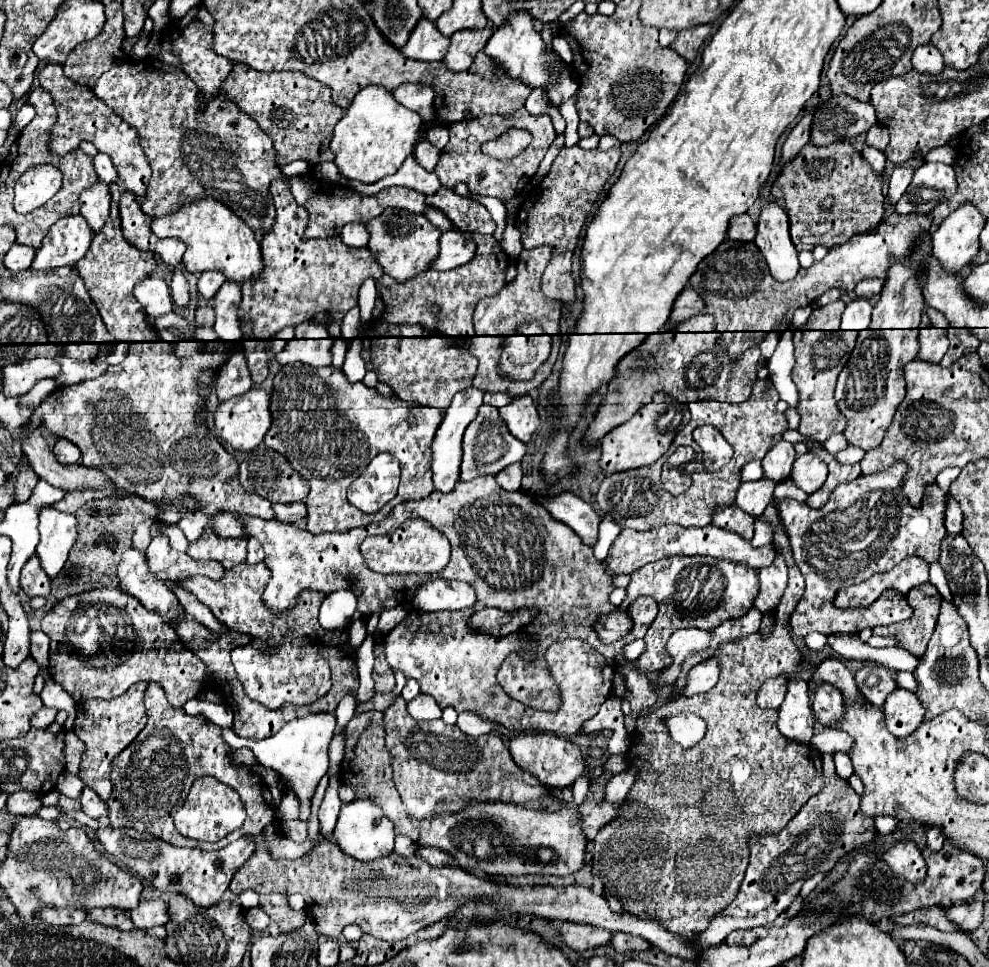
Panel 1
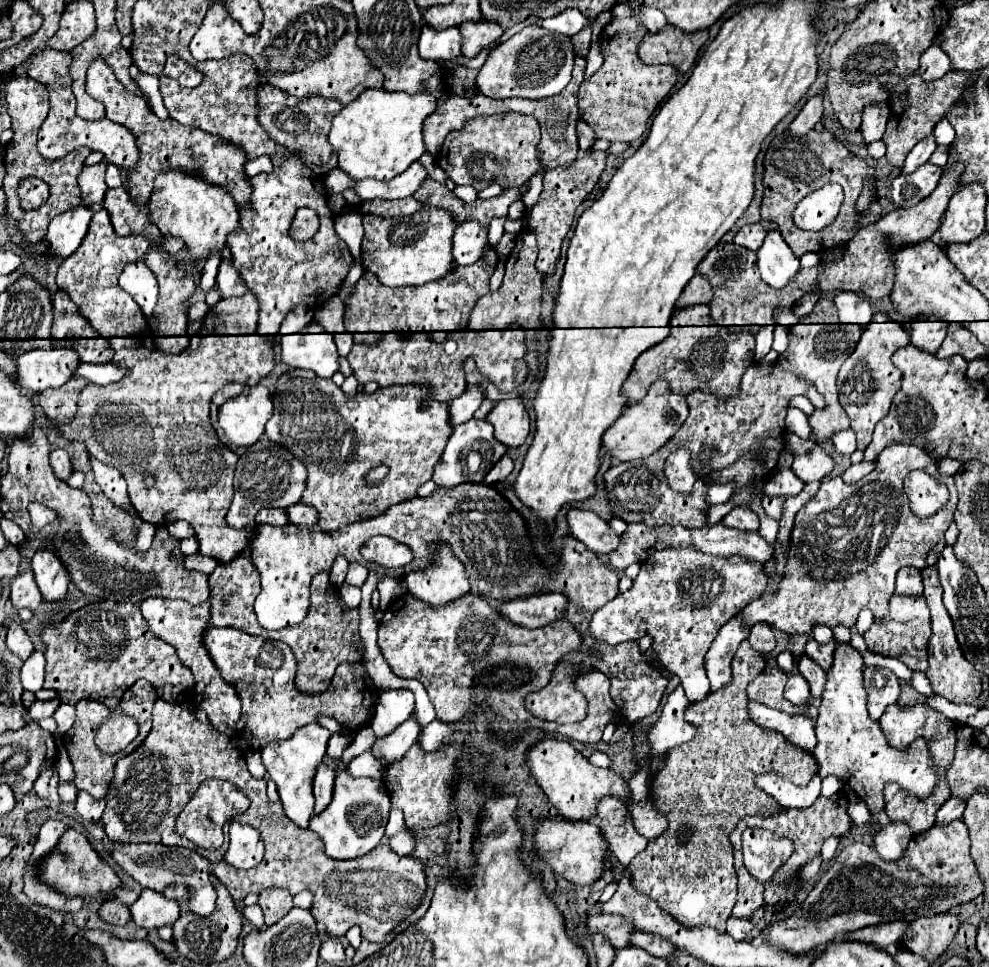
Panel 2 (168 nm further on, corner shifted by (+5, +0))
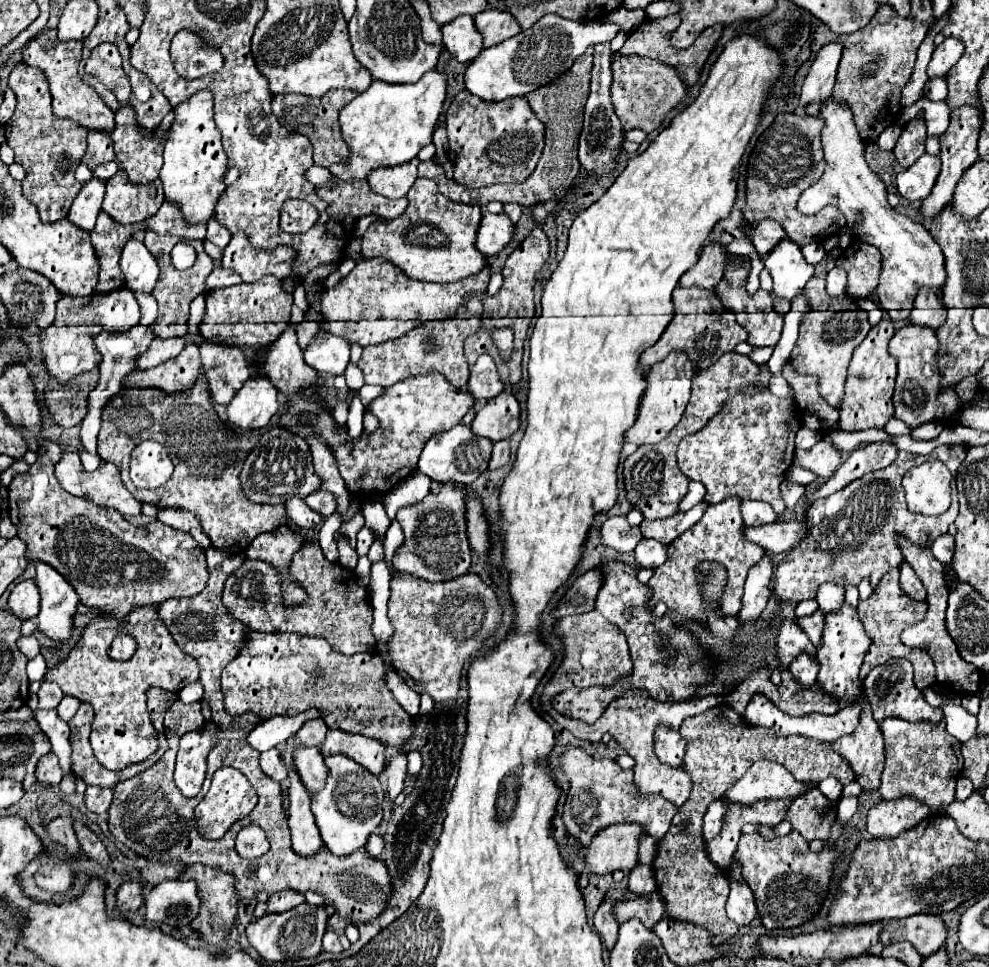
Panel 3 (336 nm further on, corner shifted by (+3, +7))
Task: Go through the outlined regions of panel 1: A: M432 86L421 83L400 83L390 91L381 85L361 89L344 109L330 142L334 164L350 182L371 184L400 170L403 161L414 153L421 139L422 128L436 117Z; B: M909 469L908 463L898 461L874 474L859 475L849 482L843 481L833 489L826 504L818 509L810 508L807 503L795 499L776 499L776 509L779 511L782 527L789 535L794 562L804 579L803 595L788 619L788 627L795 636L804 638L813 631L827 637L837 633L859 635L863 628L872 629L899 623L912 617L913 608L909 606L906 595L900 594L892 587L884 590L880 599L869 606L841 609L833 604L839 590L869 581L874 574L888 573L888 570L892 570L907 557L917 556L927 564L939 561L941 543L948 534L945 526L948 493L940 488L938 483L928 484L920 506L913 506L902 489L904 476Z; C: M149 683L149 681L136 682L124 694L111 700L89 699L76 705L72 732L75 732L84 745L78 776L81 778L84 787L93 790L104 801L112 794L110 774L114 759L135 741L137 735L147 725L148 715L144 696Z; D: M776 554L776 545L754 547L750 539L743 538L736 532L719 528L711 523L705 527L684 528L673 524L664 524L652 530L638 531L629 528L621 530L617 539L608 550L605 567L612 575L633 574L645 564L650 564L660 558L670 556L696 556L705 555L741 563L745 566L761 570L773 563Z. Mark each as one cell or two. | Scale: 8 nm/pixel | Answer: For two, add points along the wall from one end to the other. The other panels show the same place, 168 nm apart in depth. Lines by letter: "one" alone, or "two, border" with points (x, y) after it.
A: two, border (392, 91), (392, 95), (401, 104), (414, 110), (425, 123)
B: one
C: one
D: one

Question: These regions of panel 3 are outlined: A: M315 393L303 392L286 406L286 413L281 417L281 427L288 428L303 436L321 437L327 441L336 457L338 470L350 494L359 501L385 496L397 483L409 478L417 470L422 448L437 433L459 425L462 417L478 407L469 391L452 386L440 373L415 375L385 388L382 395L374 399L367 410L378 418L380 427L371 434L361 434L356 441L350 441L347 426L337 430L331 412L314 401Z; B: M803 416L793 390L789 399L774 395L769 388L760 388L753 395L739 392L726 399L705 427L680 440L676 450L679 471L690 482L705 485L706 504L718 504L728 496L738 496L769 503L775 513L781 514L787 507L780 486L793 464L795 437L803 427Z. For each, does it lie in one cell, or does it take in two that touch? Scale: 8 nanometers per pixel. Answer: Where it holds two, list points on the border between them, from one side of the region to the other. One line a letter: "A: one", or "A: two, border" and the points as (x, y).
A: one
B: one

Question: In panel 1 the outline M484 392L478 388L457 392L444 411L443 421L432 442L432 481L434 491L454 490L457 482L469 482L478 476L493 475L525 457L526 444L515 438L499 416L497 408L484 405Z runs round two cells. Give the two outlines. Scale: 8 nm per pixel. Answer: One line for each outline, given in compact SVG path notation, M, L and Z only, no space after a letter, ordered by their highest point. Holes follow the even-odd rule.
M469 387L468 389L457 392L451 405L444 411L443 421L434 436L432 442L432 481L434 491L446 493L454 490L455 484L459 481L460 465L462 460L462 438L465 429L476 418L479 408L484 405L484 392L478 388Z
M481 405L476 418L465 429L462 438L462 460L459 481L469 482L478 476L493 475L525 457L526 444L515 438L499 416L497 408Z

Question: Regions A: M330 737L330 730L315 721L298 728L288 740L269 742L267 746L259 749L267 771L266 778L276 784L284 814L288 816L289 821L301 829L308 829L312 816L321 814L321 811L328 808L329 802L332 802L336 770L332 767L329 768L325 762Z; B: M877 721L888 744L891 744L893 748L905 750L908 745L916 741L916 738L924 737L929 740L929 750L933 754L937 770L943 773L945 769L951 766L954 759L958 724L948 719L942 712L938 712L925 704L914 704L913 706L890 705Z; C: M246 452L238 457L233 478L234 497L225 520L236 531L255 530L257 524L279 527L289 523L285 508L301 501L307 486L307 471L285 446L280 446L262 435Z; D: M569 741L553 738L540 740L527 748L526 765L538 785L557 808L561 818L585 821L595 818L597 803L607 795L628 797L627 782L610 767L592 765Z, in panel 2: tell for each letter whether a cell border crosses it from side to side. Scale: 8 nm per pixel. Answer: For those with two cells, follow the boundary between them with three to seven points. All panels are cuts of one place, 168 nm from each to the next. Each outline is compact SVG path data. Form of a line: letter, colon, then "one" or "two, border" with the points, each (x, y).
A: two, border (324, 762), (316, 768), (312, 779), (314, 814)
B: one
C: two, border (284, 509), (277, 507), (262, 508), (254, 516), (256, 524)
D: one

